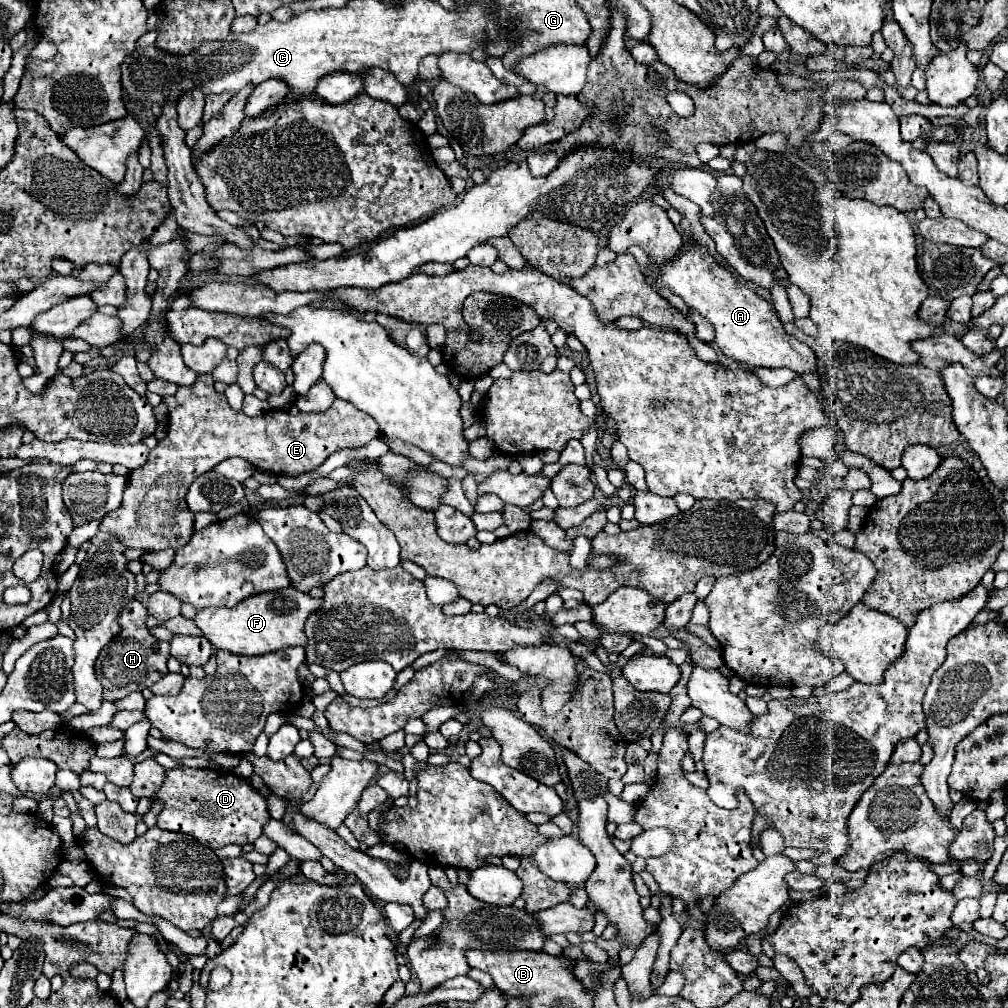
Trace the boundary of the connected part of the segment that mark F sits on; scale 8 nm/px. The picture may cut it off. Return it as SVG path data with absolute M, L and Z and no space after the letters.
M290 586L284 590L254 594L252 598L236 604L236 608L202 608L194 616L194 624L202 630L202 634L216 650L256 656L286 646L306 646L304 622L320 606L320 600Z

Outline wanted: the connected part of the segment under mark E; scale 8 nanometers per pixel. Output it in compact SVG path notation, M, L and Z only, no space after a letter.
M208 374L198 376L194 386L178 388L178 392L174 396L166 396L164 402L168 404L166 438L162 438L158 446L150 450L148 462L142 468L130 472L128 490L124 490L120 508L108 514L100 524L100 530L114 532L128 548L142 548L142 550L182 548L194 534L192 530L194 514L186 508L184 494L196 476L212 470L218 462L226 458L240 456L262 472L272 472L278 476L282 474L294 476L294 474L304 474L318 468L338 448L364 446L378 436L376 422L368 414L356 410L352 404L344 400L336 400L326 412L320 412L320 414L304 414L304 412L290 414L286 410L268 410L266 414L252 418L252 416L246 416L244 412L234 412L226 402L226 396L214 390L214 380Z

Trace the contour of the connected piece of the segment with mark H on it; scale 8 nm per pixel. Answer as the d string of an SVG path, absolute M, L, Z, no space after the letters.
M138 600L128 602L128 606L124 606L120 614L120 626L122 626L120 634L112 638L106 650L100 652L98 664L96 664L96 676L104 688L104 700L112 702L112 700L128 696L130 692L140 692L168 674L166 662L170 658L170 652L168 652L170 646L168 642L156 640L148 632L146 616L148 616L148 610L142 602Z

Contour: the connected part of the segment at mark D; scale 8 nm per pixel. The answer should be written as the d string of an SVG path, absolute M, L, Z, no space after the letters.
M172 768L156 792L154 800L162 804L156 826L164 830L186 832L204 846L218 850L228 844L248 844L262 836L270 820L266 799L252 788L248 778L226 770L210 768Z

